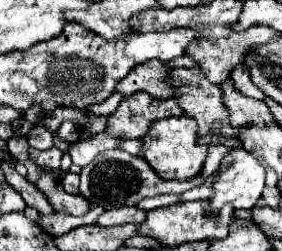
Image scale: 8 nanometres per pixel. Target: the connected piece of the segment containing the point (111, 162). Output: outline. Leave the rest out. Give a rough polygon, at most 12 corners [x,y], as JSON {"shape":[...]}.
{"shape":[[211,146],[201,174],[163,182],[141,156],[107,150],[81,170],[81,196],[107,208],[183,194],[219,168]]}

